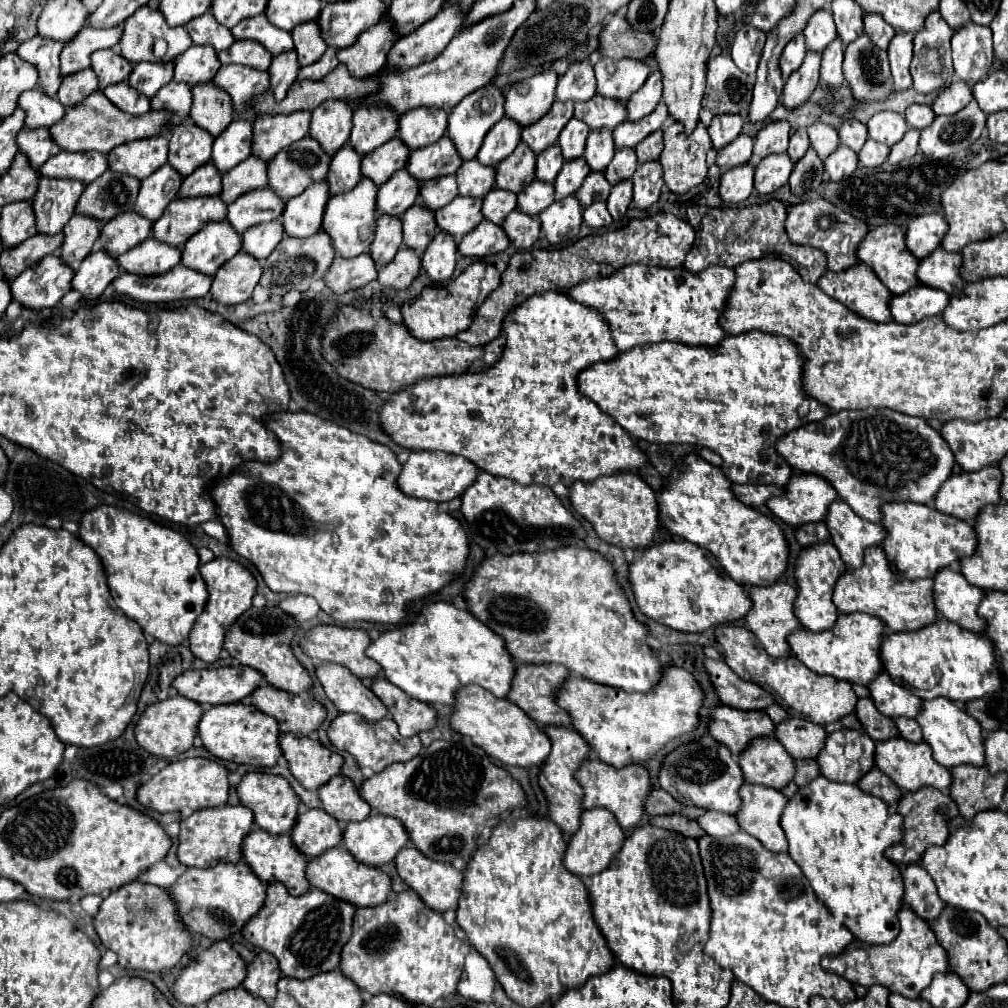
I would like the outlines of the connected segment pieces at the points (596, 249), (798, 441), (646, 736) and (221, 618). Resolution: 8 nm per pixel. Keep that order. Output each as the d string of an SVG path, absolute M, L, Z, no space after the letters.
M658 214L654 218L644 218L644 220L632 220L628 226L616 230L616 232L606 232L606 234L592 234L592 236L586 236L570 246L564 246L564 248L558 248L558 250L526 250L526 252L516 252L512 258L510 258L510 264L506 268L506 272L502 274L502 286L498 290L494 290L486 302L482 304L482 308L478 308L476 316L474 316L474 324L466 330L466 332L460 332L456 338L458 340L464 340L472 346L484 346L492 340L496 340L500 334L502 334L502 322L504 318L518 306L522 304L524 300L528 300L530 296L536 296L536 294L542 294L546 290L562 290L560 284L566 284L566 288L574 288L576 284L584 282L584 280L596 280L596 278L608 278L610 274L614 274L616 270L628 266L628 264L644 264L644 266L662 266L662 268L682 268L684 266L684 260L690 252L690 248L694 246L694 240L696 240L696 232L694 228L676 218L674 214Z
M864 408L864 410L842 410L830 414L818 424L806 424L794 432L788 432L778 440L778 454L786 456L792 468L808 474L818 474L826 478L838 496L854 508L854 512L870 522L882 522L882 504L886 502L920 502L932 504L938 488L946 478L952 476L956 464L954 454L942 434L936 432L926 418L906 416L890 408Z
M676 666L666 668L662 682L648 694L628 694L572 674L566 680L566 688L562 688L562 696L558 696L558 704L574 716L574 728L602 762L624 768L628 764L644 764L676 736L696 732L704 692L688 670Z
M214 558L212 562L202 564L200 574L208 586L210 598L204 612L194 622L188 642L196 658L212 664L220 658L220 652L224 650L224 636L230 630L230 626L238 620L238 616L246 612L246 608L252 606L252 598L256 594L256 578L250 574L248 568L230 558Z

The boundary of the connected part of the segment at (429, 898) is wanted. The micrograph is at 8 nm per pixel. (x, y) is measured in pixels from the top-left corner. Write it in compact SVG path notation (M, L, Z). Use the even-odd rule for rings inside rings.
M412 844L406 846L398 856L396 856L396 870L400 874L400 878L418 892L418 896L422 896L422 900L434 908L436 912L446 912L446 910L456 910L458 908L458 898L462 896L462 872L456 870L452 864L446 862L436 862L426 858L422 852L418 852L418 848L414 848Z

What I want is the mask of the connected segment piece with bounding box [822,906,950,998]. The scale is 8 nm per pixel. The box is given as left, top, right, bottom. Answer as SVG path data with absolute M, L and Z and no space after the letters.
M904 906L902 912L898 912L898 918L902 926L898 940L886 946L872 946L854 940L854 944L850 944L850 948L846 948L842 956L828 956L826 960L822 960L822 966L828 972L838 974L854 984L862 984L866 988L880 984L890 988L890 992L898 992L906 998L920 998L920 992L932 982L934 974L950 972L950 956L942 948L942 944L938 944L938 938L928 922L922 920L912 908Z

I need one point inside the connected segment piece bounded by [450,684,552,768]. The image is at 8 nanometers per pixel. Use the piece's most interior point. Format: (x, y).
(499, 726)

